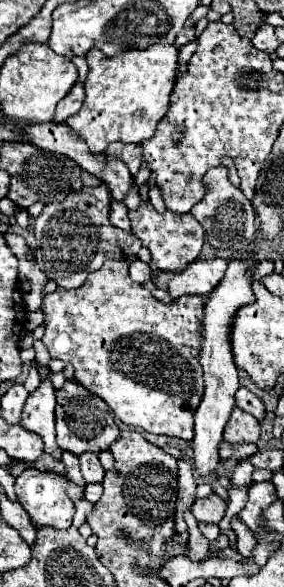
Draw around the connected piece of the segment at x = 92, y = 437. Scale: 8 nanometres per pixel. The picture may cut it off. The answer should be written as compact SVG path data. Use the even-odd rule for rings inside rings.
M67 379L61 389L55 391L57 395L57 445L65 451L71 451L75 455L81 453L99 453L109 449L109 445L119 437L119 427L115 423L115 415L107 407L107 403L95 395L91 395L83 385L79 385L73 379ZM67 421L71 421L71 427L67 427Z

